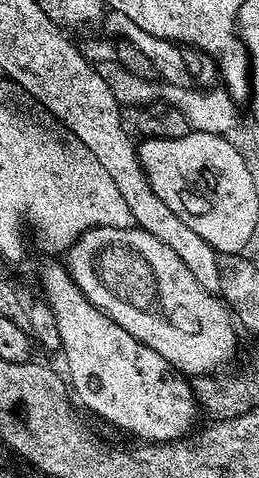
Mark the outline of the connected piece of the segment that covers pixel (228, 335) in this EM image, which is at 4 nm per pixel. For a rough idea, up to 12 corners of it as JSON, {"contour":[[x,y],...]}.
{"contour":[[136,226],[92,228],[69,273],[186,377],[236,354],[228,307]]}

